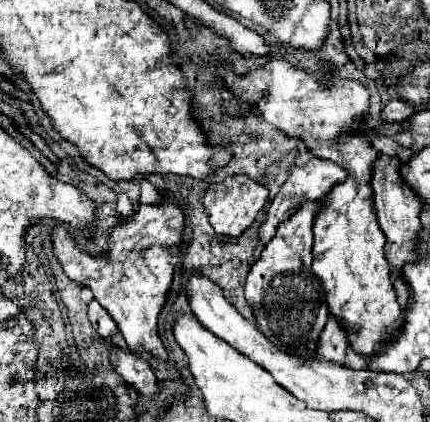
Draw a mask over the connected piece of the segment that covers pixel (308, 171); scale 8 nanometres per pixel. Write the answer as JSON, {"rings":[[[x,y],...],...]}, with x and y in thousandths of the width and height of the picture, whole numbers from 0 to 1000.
{"rings":[[[726,372],[712,391],[684,391],[674,405],[670,405],[670,424],[665,434],[651,443],[647,462],[637,467],[633,486],[628,486],[628,500],[623,500],[623,519],[619,528],[605,538],[605,571],[609,581],[619,581],[637,552],[642,552],[642,538],[665,524],[674,509],[684,509],[693,500],[693,491],[702,491],[707,476],[740,476],[740,472],[753,472],[763,462],[763,453],[772,448],[772,438],[781,434],[795,434],[805,424],[805,400],[795,400],[791,391],[781,391],[777,382],[763,382],[763,377],[740,377],[740,372]]]}

